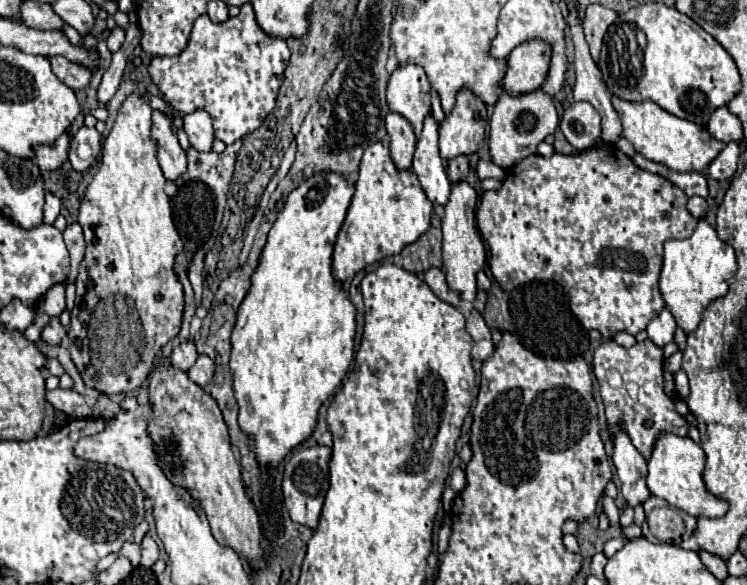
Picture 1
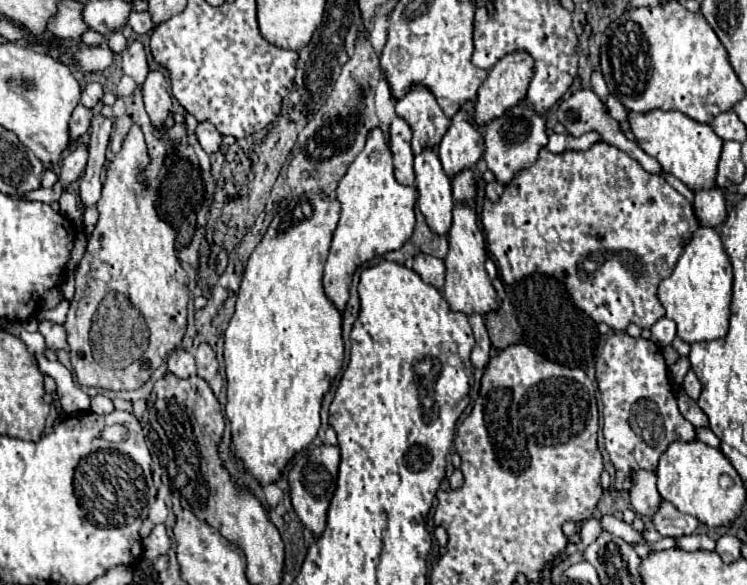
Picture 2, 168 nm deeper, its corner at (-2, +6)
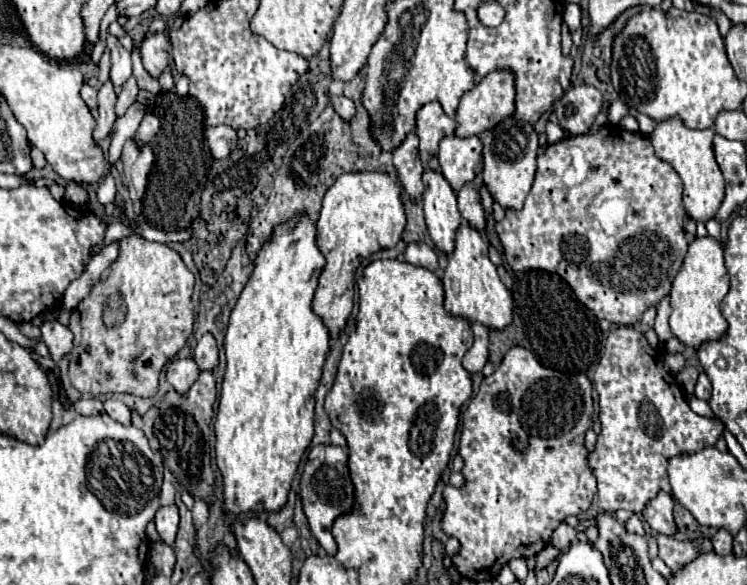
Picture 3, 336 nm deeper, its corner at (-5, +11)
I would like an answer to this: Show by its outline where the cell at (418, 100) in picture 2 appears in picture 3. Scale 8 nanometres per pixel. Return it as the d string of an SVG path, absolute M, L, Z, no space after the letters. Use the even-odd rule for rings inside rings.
M438 101L426 103L416 115L416 135L420 137L420 159L426 165L434 155L438 155L438 143L452 135L456 121L442 111Z

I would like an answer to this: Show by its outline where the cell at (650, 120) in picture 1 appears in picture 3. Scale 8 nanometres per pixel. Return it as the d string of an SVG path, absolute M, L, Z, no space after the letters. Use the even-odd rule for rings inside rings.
M672 117L668 121L658 123L654 133L652 133L652 145L654 145L656 155L660 159L668 161L682 179L684 211L688 213L690 219L702 221L702 223L712 219L718 213L718 209L724 201L724 177L722 177L722 173L718 169L718 163L714 159L712 137L714 137L712 129L692 131L692 129L684 127L684 123L678 117Z

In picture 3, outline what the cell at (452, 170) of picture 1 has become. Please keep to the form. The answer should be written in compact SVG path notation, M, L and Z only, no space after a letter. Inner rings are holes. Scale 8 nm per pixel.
M466 183L458 193L458 209L462 219L478 231L486 229L486 217L482 209L482 199L474 189L474 183Z

